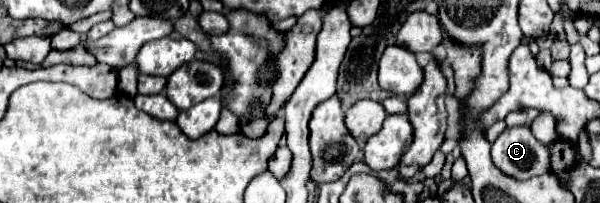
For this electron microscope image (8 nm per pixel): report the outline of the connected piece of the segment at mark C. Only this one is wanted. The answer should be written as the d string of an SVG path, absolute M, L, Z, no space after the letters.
M528 125L504 129L492 143L492 161L504 173L520 179L550 173L548 145L538 141Z

